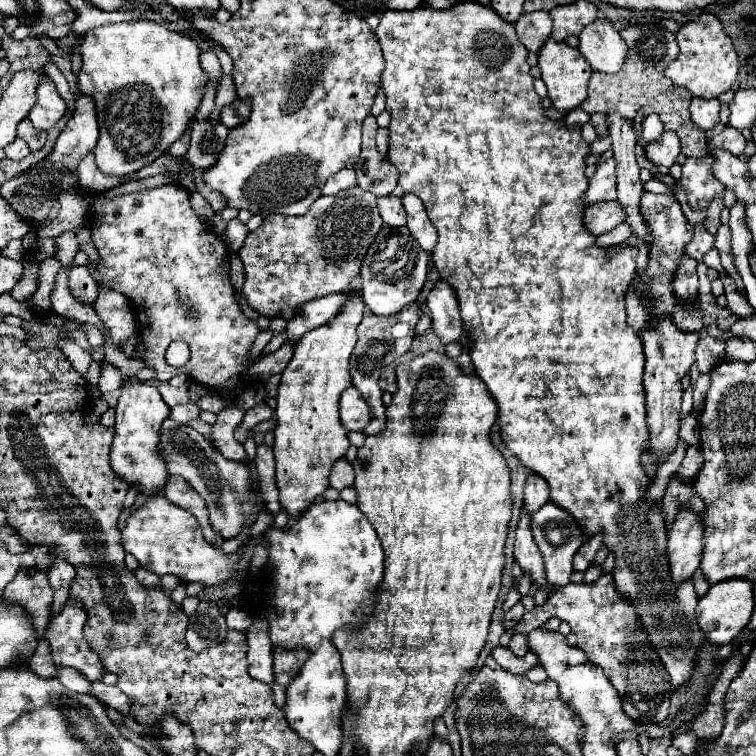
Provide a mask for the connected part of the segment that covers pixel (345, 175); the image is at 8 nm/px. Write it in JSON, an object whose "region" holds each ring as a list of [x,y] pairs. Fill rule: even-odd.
{"region":[[[345,168],[341,172],[337,172],[337,176],[331,176],[325,186],[323,186],[323,194],[337,194],[339,190],[345,190],[345,188],[351,188],[355,186],[357,180],[355,180],[355,172],[353,168]]]}

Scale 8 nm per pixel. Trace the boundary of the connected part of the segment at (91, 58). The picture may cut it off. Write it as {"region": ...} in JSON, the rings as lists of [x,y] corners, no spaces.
{"region":[[[119,22],[99,26],[87,32],[81,44],[81,74],[77,88],[81,94],[89,94],[97,104],[97,122],[101,136],[95,146],[97,166],[107,176],[125,176],[141,170],[159,156],[163,156],[169,146],[183,136],[187,126],[195,120],[197,108],[201,104],[207,74],[199,64],[199,44],[193,38],[179,36],[155,22]]]}

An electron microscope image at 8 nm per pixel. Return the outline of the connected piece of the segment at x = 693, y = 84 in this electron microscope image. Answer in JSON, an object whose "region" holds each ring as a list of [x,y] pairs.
{"region":[[[701,12],[697,20],[683,24],[677,32],[677,44],[679,56],[665,70],[665,76],[669,76],[673,84],[687,88],[691,94],[701,98],[717,98],[721,92],[733,88],[739,72],[739,60],[729,36],[725,36],[721,22],[713,14]]]}

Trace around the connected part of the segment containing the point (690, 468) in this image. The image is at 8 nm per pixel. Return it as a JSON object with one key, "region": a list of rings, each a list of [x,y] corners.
{"region":[[[697,445],[690,446],[686,451],[683,464],[681,464],[677,476],[679,476],[685,484],[689,484],[689,482],[697,476],[697,472],[701,470],[702,465],[703,454],[700,447]]]}

